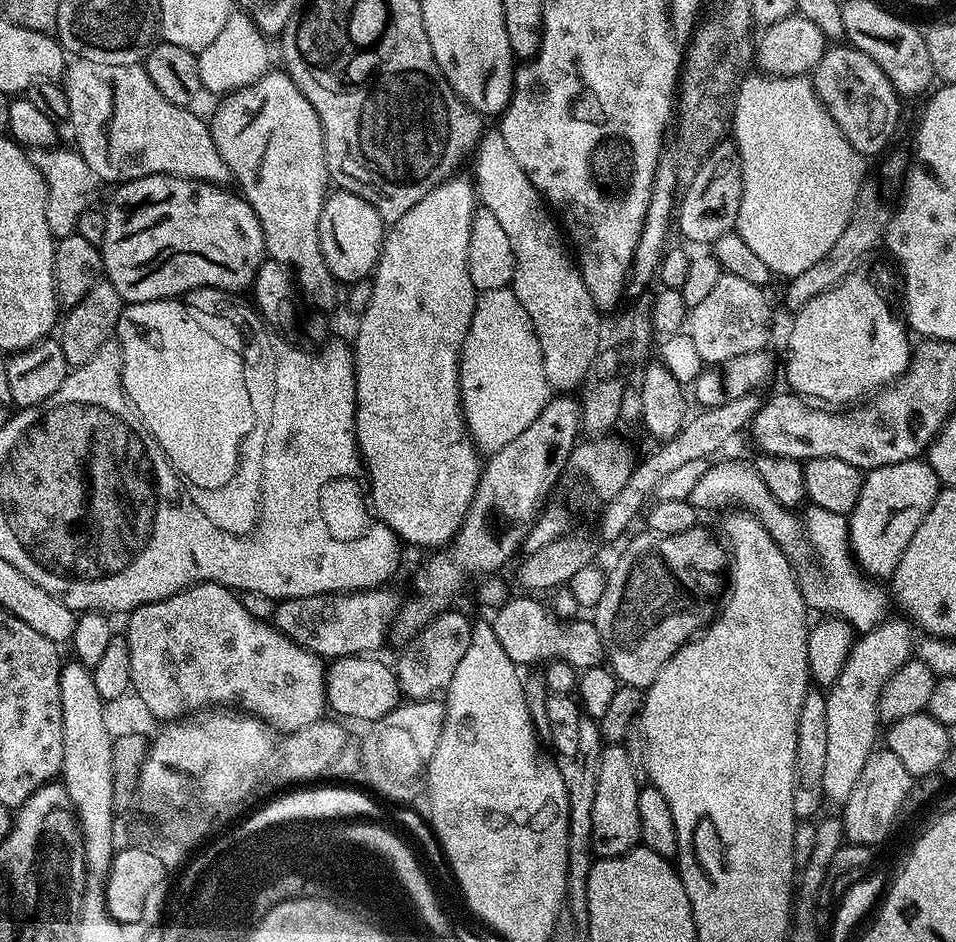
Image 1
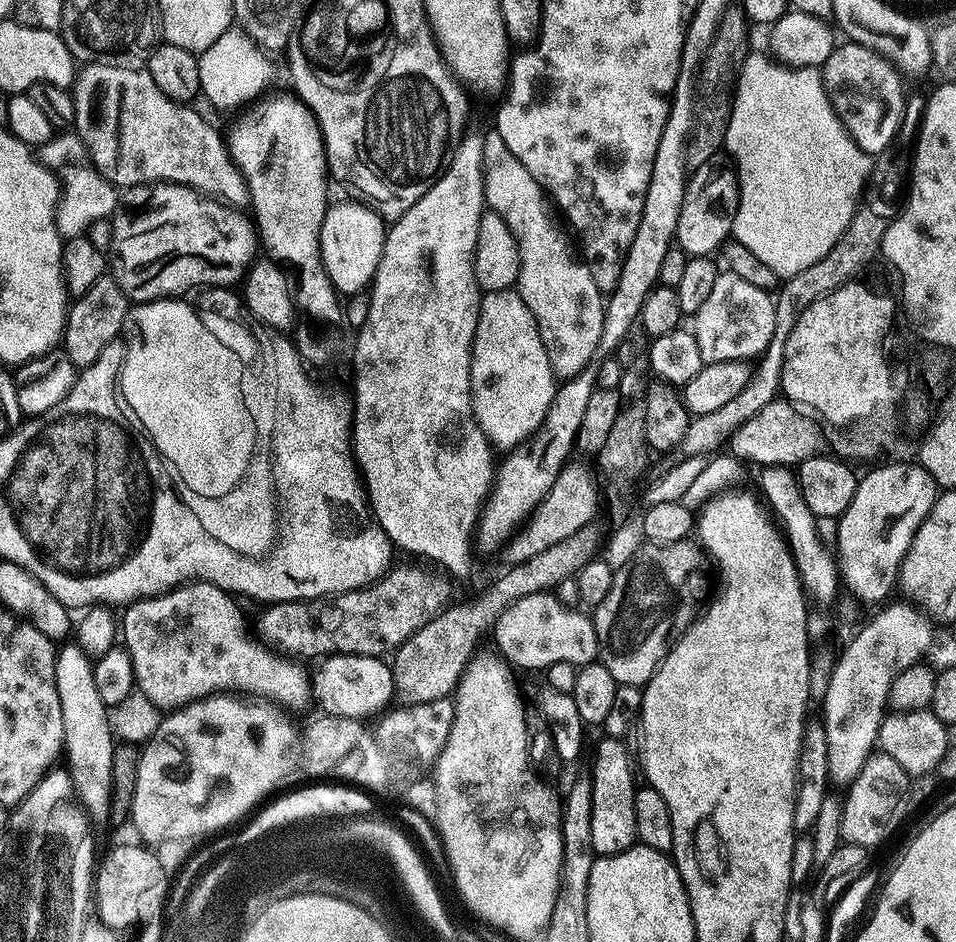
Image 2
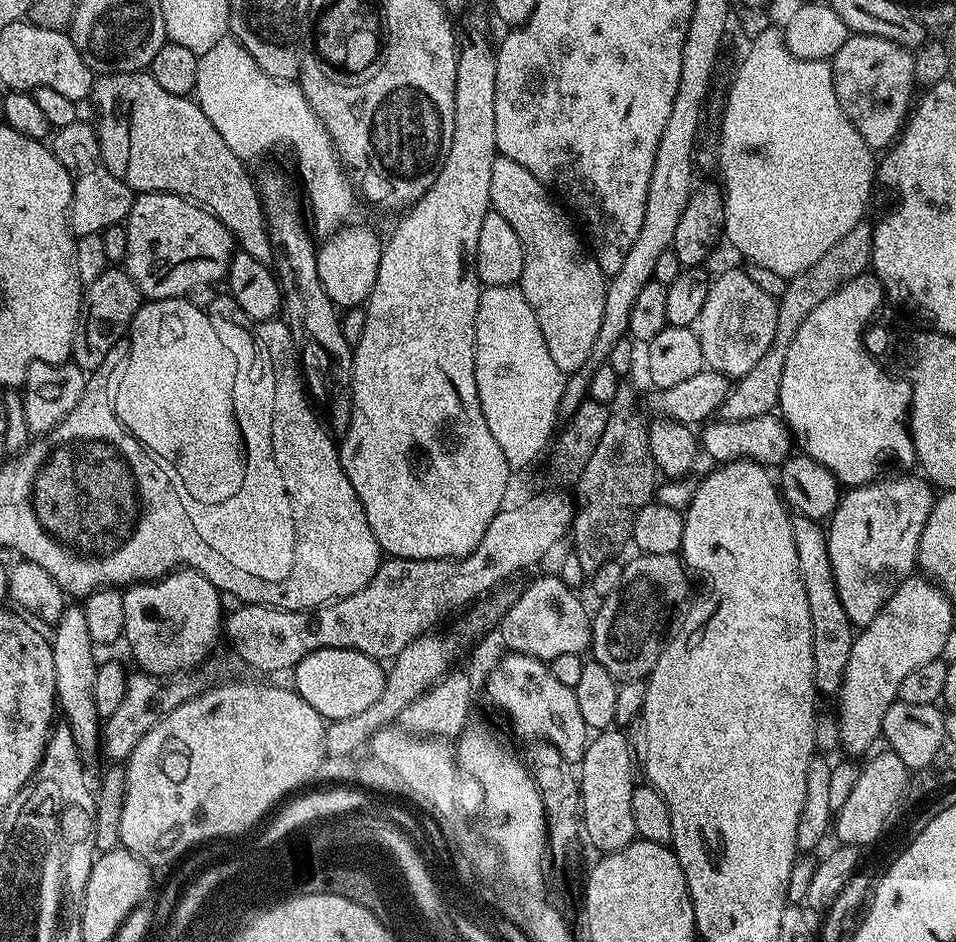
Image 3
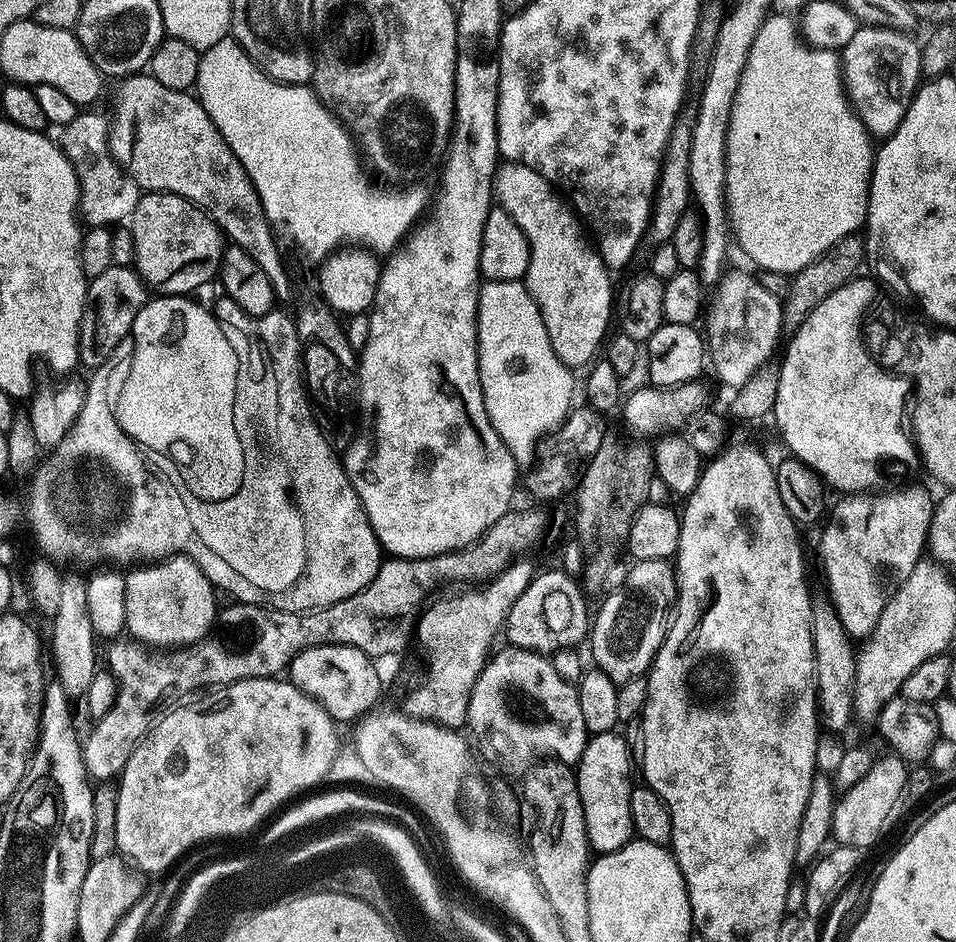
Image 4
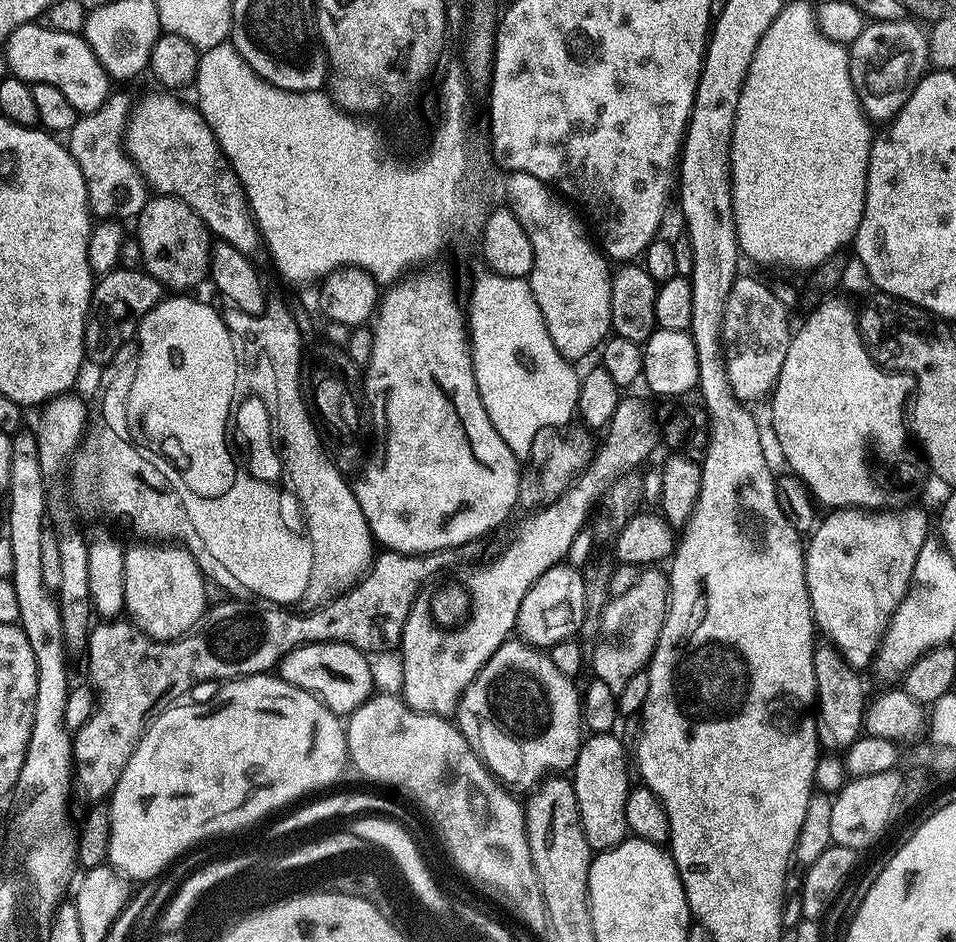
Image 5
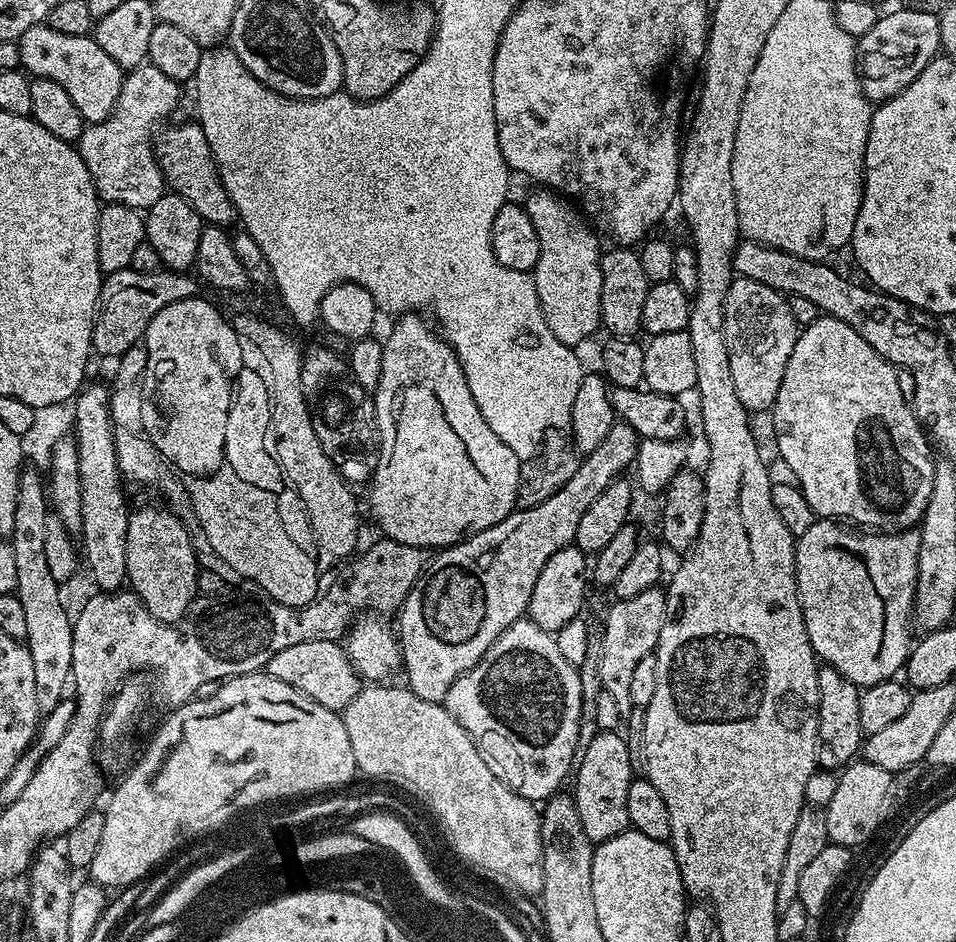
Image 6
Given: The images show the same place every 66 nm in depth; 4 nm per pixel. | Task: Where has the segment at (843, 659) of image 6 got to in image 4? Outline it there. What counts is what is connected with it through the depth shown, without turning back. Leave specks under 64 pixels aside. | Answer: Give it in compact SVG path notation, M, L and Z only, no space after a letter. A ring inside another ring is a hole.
M904 486L881 494L848 494L836 504L827 517L828 525L820 536L820 564L824 567L824 580L828 583L828 596L849 637L867 638L876 629L888 600L895 595L900 583L910 578L910 570L925 555L928 531L934 511L934 496L924 488Z

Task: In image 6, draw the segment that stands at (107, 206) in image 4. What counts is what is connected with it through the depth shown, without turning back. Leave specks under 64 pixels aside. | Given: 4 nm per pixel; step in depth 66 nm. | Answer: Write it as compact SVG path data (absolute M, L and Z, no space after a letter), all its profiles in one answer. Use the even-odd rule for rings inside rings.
M145 62L125 75L112 115L85 127L78 141L78 151L82 162L86 162L86 170L90 170L101 201L147 210L165 196L166 181L156 161L154 133L156 123L179 106L180 88L181 85L174 78L166 78L158 66Z

